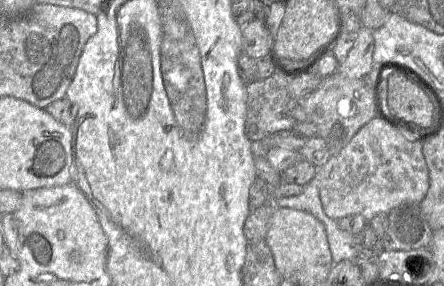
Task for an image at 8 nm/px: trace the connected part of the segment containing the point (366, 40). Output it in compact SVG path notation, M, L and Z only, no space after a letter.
M361 27L357 32L355 44L350 49L346 59L340 62L338 71L348 78L362 79L374 67L373 51L374 37L373 30Z

